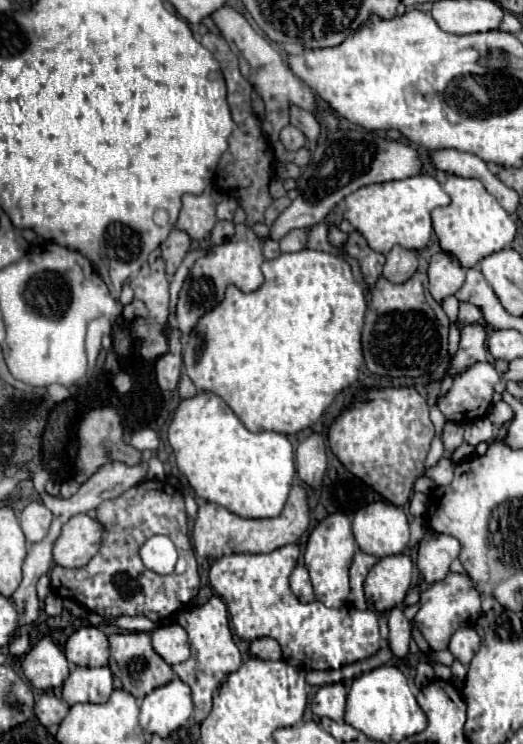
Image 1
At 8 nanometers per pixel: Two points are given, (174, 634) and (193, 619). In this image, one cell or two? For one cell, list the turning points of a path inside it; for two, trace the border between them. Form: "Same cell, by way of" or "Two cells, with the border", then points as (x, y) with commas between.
Two cells, with the border (172, 666), (187, 662), (190, 659), (190, 654), (192, 654), (190, 641), (186, 629), (183, 629), (181, 625), (179, 625), (176, 621), (173, 620)

